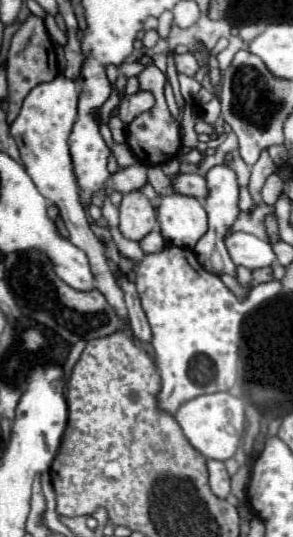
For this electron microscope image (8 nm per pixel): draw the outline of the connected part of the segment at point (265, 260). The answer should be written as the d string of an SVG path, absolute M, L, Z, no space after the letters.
M230 233L226 239L228 253L236 265L248 267L250 271L272 267L276 263L276 255L268 241L262 241L250 233Z

